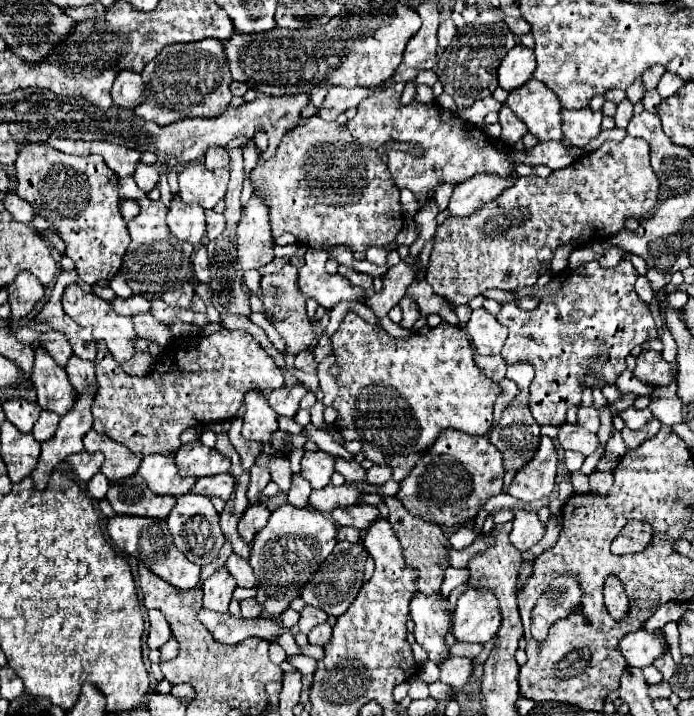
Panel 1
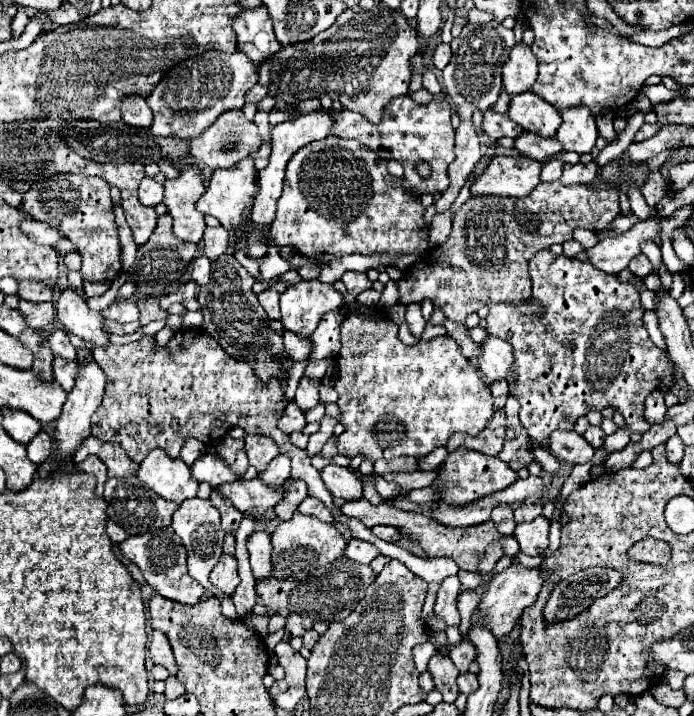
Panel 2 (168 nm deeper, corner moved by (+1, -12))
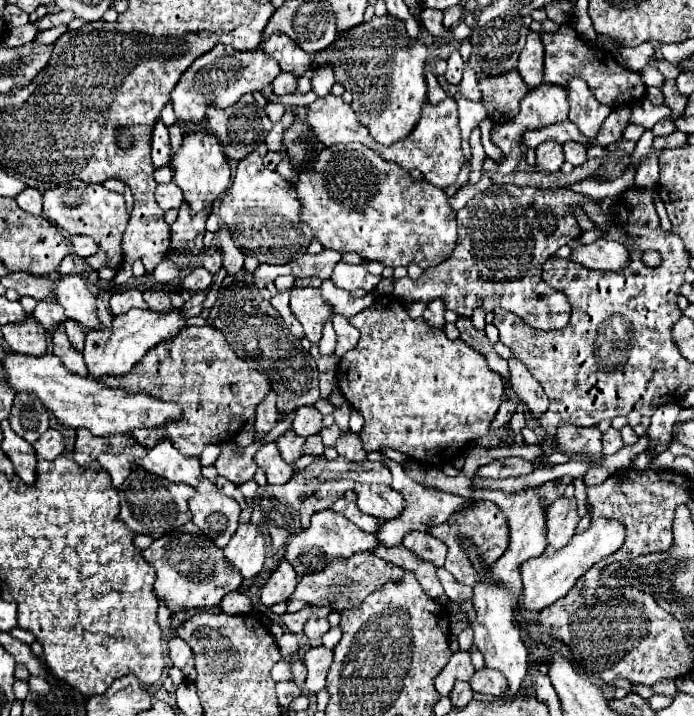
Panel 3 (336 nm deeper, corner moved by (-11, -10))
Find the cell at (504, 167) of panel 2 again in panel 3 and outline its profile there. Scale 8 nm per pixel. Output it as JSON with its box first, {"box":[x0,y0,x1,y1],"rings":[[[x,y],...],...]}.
{"box":[536,142,564,172],"rings":[[[544,142],[536,148],[536,170],[558,172],[562,162],[564,162],[564,154],[560,150],[560,144]]]}

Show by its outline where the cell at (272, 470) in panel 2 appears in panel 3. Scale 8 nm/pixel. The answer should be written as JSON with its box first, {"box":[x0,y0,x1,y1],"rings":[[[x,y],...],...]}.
{"box":[276,430,304,466],"rings":[[[288,430],[288,432],[284,432],[284,434],[276,440],[276,444],[278,444],[278,448],[280,448],[282,458],[294,466],[296,460],[300,458],[300,454],[302,454],[304,438],[300,438],[300,436],[292,434],[292,430]]]}

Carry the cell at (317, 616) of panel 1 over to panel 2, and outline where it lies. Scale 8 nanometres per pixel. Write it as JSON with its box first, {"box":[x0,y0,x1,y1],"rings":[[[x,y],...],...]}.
{"box":[284,614,314,636],"rings":[[[288,614],[284,628],[290,636],[300,636],[300,634],[304,634],[304,630],[312,628],[312,624],[314,622],[310,618],[304,618],[304,616],[298,616],[298,614]]]}

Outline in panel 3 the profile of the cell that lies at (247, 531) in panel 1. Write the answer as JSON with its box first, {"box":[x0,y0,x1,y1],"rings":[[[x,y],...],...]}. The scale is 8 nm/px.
{"box":[262,558,296,606],"rings":[[[282,558],[276,566],[276,570],[270,574],[268,582],[262,586],[262,604],[274,606],[278,602],[284,602],[290,598],[292,590],[296,588],[296,572],[292,570],[290,562]]]}

